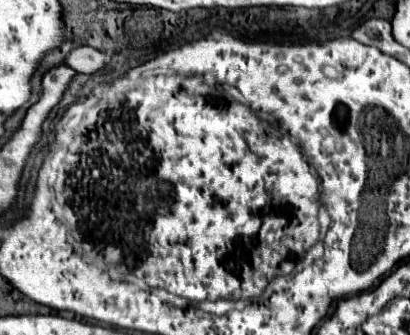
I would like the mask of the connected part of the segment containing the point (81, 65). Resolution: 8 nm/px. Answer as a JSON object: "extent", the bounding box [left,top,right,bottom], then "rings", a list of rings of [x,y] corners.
{"extent":[66,46,108,74],"rings":[[[78,46],[66,58],[66,64],[80,74],[96,74],[108,64],[108,56],[92,46]]]}

